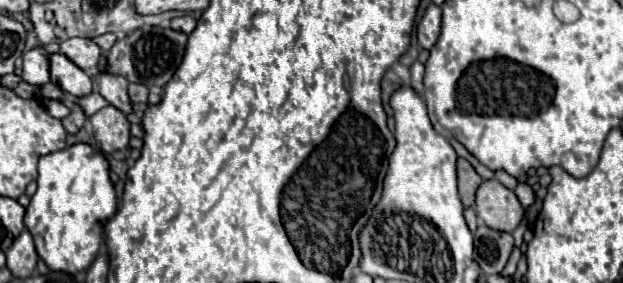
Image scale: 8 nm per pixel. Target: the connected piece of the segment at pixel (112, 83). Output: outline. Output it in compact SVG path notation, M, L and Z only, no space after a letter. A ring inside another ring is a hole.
M106 57L100 59L100 73L94 77L96 83L98 83L98 89L100 89L100 95L104 99L108 99L114 107L118 107L120 111L124 111L126 115L132 113L132 101L128 97L128 81L124 77L118 77L118 75L110 75L104 71L104 65L106 65Z

